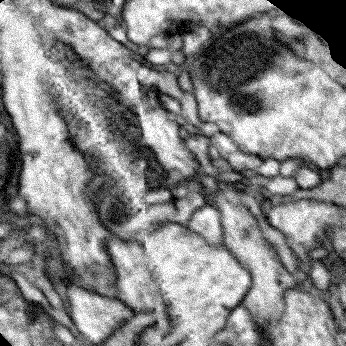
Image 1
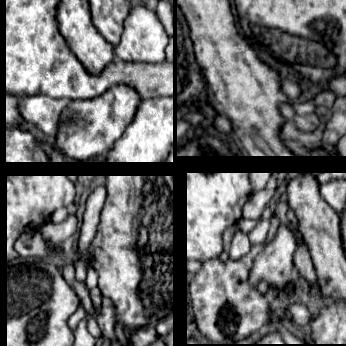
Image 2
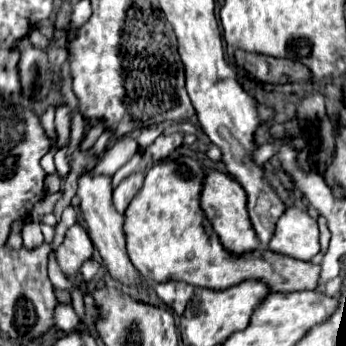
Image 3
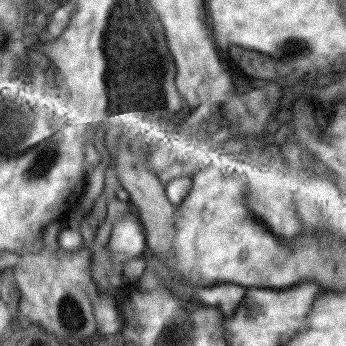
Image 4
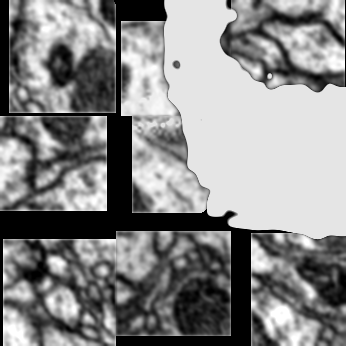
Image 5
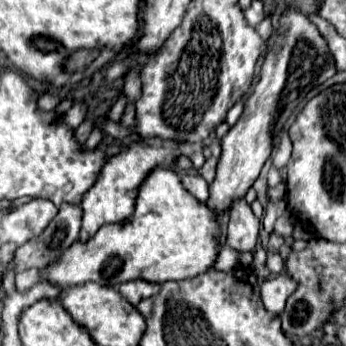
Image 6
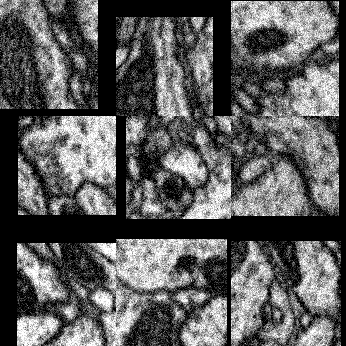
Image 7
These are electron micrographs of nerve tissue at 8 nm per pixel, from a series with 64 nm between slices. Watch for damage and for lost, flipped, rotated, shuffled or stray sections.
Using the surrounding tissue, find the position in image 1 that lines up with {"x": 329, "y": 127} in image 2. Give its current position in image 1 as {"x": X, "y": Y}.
{"x": 21, "y": 251}

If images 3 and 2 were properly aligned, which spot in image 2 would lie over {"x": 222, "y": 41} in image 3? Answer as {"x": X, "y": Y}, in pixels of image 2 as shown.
{"x": 233, "y": 15}

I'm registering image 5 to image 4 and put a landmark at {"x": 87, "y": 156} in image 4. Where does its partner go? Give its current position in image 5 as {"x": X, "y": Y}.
{"x": 27, "y": 100}

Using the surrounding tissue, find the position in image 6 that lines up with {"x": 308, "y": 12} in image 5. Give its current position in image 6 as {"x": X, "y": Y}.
{"x": 122, "y": 228}

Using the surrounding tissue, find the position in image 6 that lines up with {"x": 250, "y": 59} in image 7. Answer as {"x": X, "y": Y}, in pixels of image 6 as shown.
{"x": 80, "y": 69}

